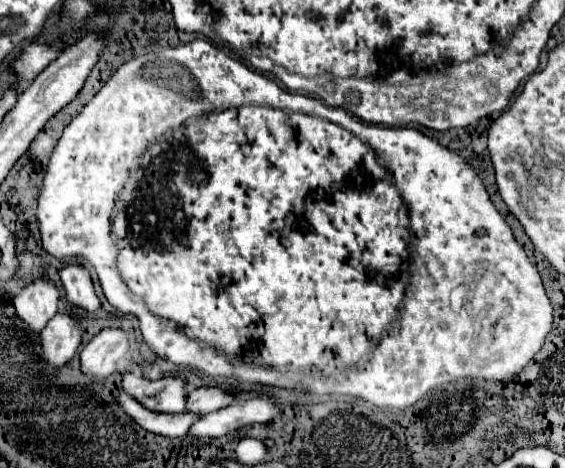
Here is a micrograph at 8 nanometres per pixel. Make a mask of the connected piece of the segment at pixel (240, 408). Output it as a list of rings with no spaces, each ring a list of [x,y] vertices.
[[[263,397],[239,399],[223,411],[213,411],[189,427],[187,435],[191,437],[221,437],[229,431],[241,429],[251,423],[265,423],[277,415],[277,405]]]

